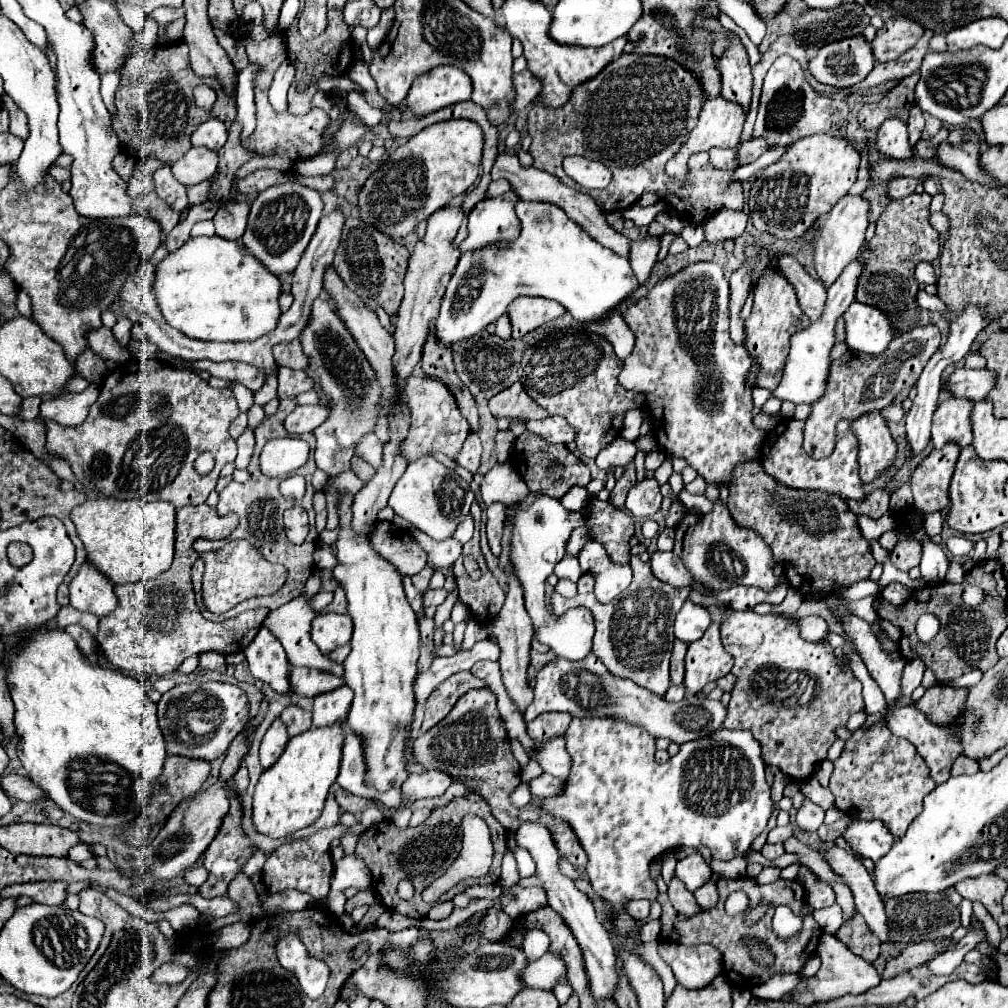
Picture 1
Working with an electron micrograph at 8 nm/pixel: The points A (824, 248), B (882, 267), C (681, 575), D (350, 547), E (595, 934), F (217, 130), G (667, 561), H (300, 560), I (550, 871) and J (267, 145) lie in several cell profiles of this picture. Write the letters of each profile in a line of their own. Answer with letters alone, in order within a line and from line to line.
A
B
C G
D
E I
F
H
J

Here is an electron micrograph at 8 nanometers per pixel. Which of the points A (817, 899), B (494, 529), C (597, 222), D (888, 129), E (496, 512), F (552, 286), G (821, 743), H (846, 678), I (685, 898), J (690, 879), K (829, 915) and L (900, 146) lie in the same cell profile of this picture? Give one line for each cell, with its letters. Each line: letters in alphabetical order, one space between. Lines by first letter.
A
B E
C
D L
F
G H
I
J
K

